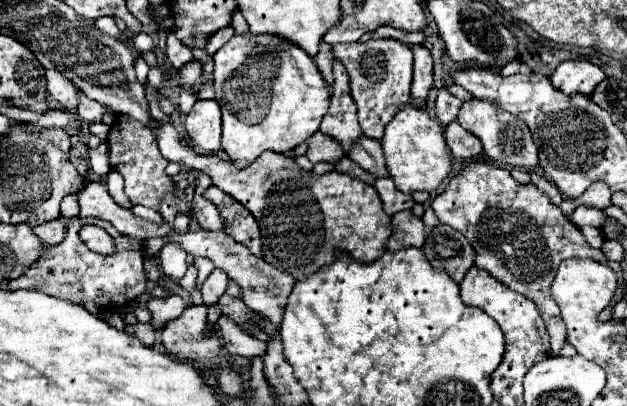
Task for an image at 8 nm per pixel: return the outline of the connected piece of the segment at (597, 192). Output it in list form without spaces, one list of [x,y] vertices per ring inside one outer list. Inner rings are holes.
[[[592,182],[590,186],[588,186],[588,190],[580,196],[580,198],[576,200],[572,200],[574,204],[574,210],[577,206],[582,204],[588,204],[588,206],[594,206],[594,208],[604,208],[604,206],[608,206],[610,204],[610,188],[606,186],[606,182]],[[585,200],[588,200],[588,203],[585,203]]]

